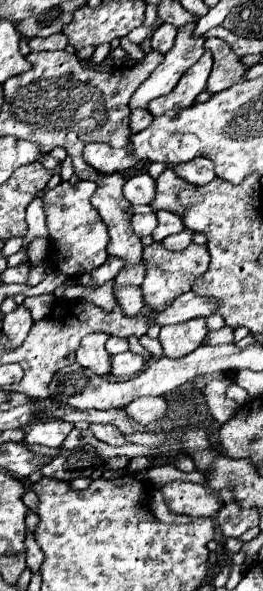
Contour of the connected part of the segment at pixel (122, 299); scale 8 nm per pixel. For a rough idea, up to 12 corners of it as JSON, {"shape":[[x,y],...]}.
{"shape":[[140,289],[114,293],[126,317],[138,317],[144,301]]}

